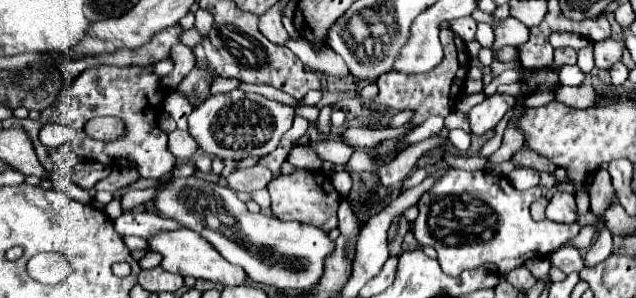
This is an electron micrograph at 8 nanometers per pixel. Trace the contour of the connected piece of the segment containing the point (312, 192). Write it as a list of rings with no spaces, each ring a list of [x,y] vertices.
[[[296,170],[290,176],[276,176],[268,184],[268,192],[272,198],[272,214],[280,220],[296,220],[304,224],[318,226],[324,232],[330,232],[338,226],[336,210],[340,204],[340,194],[334,190],[328,176],[310,170]]]

